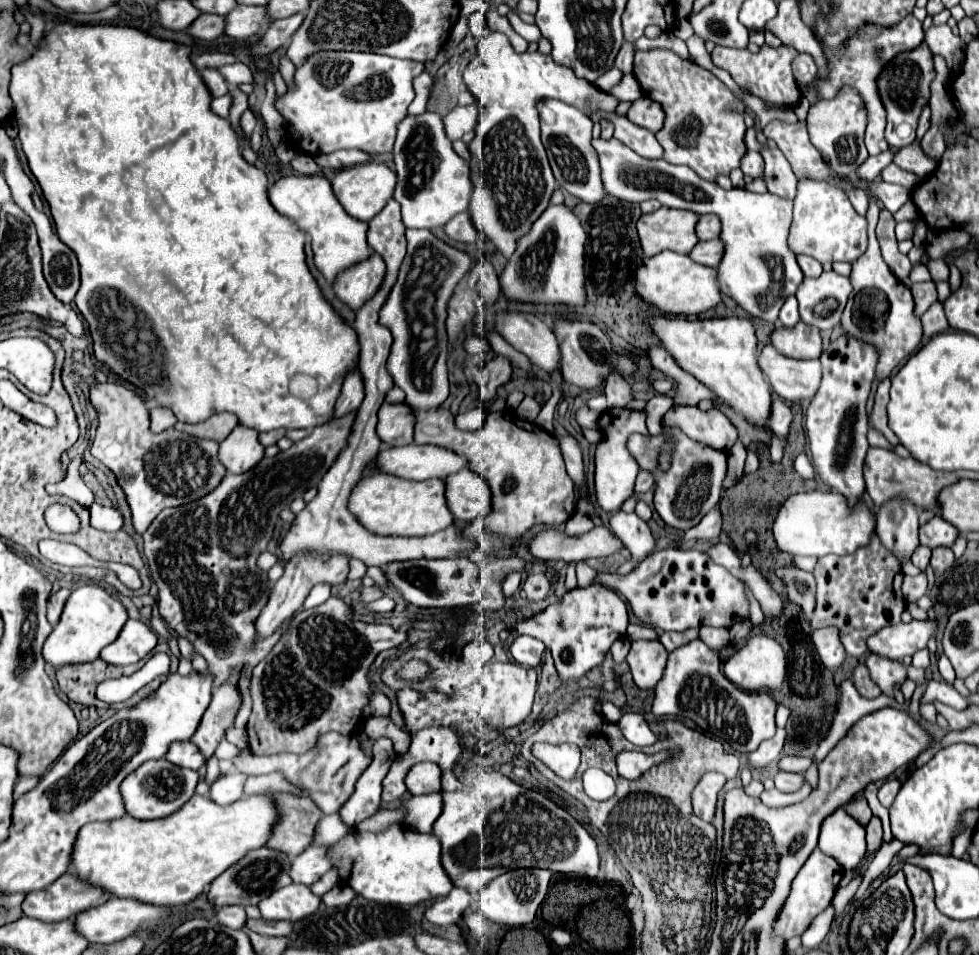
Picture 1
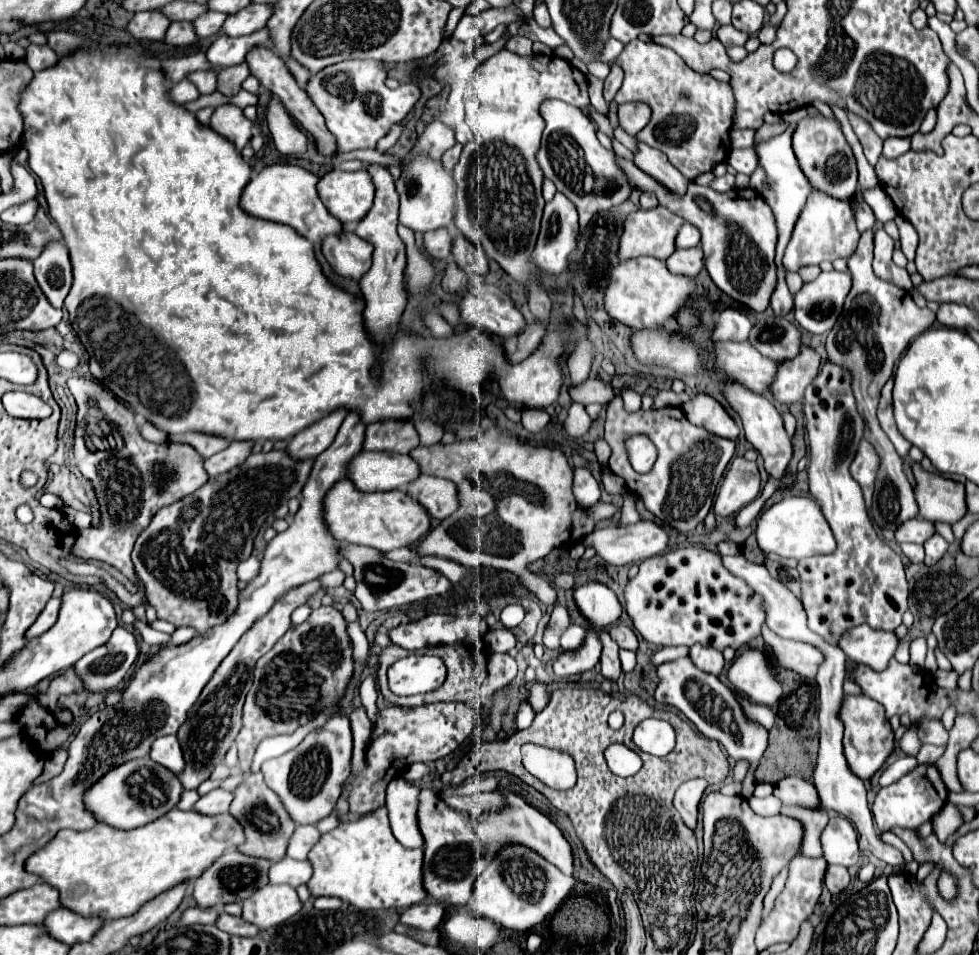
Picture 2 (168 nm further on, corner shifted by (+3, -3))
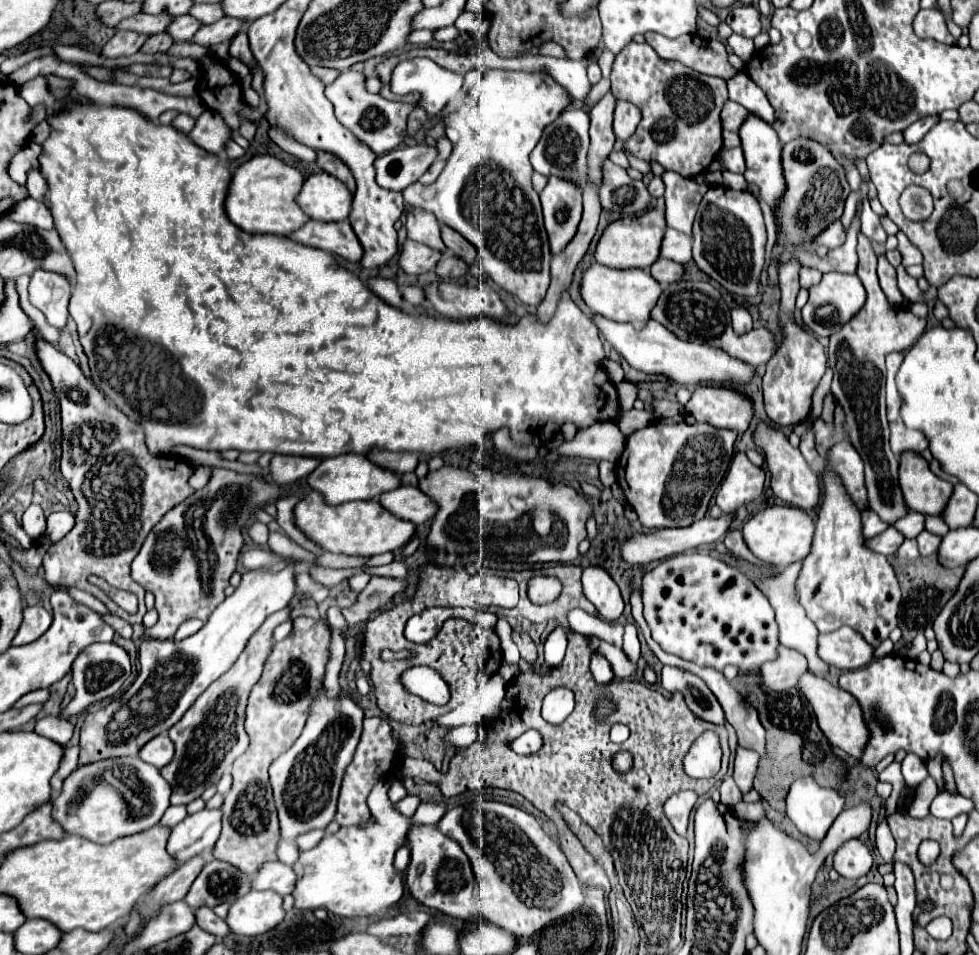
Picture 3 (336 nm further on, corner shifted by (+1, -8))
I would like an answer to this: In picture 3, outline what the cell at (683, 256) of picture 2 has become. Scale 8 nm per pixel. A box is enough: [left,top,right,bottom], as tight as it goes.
[650,257,686,285]

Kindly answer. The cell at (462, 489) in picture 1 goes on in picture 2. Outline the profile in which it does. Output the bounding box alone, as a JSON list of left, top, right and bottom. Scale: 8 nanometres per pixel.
[406,474,458,520]

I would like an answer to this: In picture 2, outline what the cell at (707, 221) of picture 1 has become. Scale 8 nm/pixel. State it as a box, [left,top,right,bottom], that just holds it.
[676,222,700,248]

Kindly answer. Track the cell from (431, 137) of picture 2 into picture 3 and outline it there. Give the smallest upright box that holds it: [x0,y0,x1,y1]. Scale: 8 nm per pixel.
[374,143,436,191]

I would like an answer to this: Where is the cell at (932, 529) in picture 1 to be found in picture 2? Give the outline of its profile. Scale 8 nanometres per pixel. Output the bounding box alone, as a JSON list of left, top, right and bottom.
[894,518,934,544]

